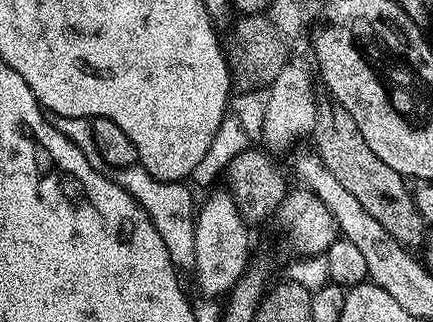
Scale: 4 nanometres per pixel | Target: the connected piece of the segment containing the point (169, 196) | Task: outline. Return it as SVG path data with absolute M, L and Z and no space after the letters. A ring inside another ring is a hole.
M140 163L126 169L116 170L115 182L149 213L151 223L157 228L159 235L163 235L163 243L167 243L167 251L178 270L193 271L195 267L195 223L197 222L195 201L193 205L194 190L188 184L179 181L155 179L155 175L148 173Z

